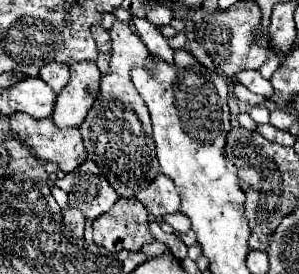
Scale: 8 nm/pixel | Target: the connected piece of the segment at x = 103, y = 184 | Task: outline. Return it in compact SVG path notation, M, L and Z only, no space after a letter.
M85 160L77 170L57 178L55 186L69 194L69 206L79 208L87 220L95 220L109 212L119 198L107 176L103 176L93 160Z

